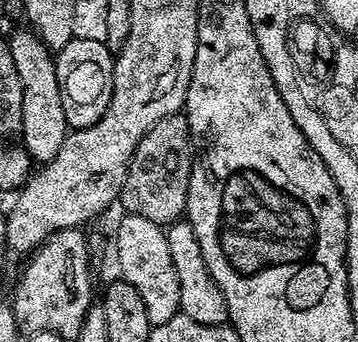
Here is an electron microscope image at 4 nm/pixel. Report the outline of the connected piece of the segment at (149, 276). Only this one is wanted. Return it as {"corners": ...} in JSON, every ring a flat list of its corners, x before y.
{"corners":[[129,213,121,218,120,226,116,229,119,276,128,281,134,291,138,291,152,326,166,323,166,319,174,319,174,315,180,312,178,271,174,271,174,262,170,259,170,243,166,243,166,232,158,223,142,219,142,215]]}

